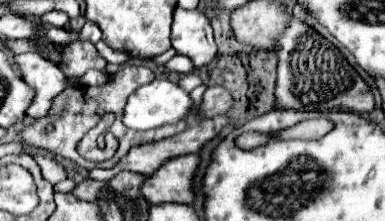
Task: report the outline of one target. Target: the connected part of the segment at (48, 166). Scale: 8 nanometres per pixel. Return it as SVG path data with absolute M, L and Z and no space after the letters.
M32 154L36 164L40 166L42 170L42 176L52 184L56 186L60 180L66 180L68 178L68 172L64 170L64 166L60 162L56 162L56 158L52 156L46 156L46 154Z

